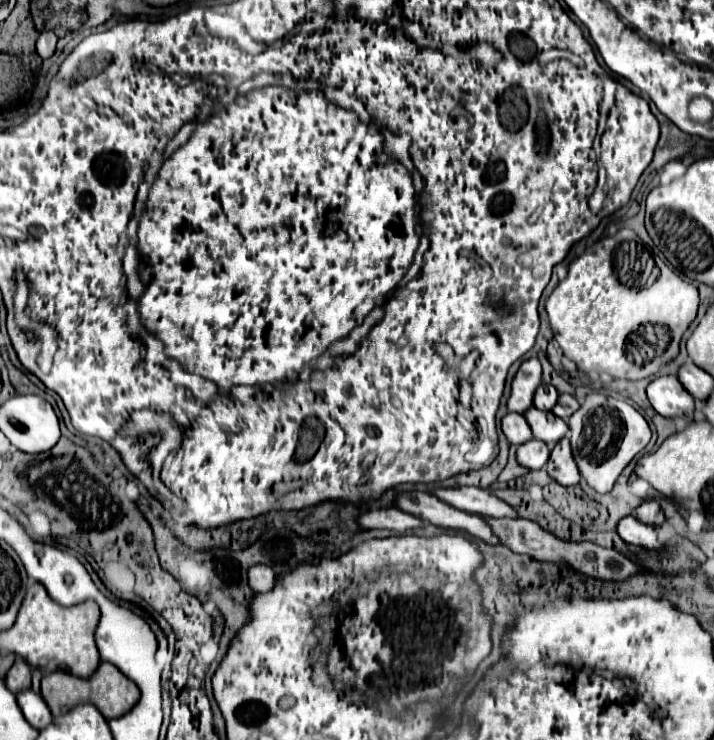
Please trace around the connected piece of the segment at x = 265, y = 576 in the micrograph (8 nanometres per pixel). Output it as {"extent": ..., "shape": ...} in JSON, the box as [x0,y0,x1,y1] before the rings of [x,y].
{"extent":[248,564,276,592],"shape":[[[254,564],[248,570],[248,584],[254,592],[266,592],[274,586],[274,582],[276,582],[276,576],[274,576],[272,568],[266,564]]]}

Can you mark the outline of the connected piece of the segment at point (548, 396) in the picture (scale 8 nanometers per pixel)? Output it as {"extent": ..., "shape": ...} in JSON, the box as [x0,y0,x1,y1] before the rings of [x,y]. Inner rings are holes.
{"extent":[534,384,558,410],"shape":[[[540,384],[534,394],[534,406],[540,410],[552,410],[558,400],[558,392],[550,384]]]}

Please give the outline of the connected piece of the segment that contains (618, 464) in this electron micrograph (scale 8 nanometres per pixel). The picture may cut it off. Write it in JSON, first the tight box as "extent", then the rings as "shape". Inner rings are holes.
{"extent":[568,392,650,494],"shape":[[[590,392],[586,396],[586,402],[578,408],[578,412],[570,416],[568,426],[572,454],[578,464],[578,470],[582,478],[588,482],[588,486],[602,494],[612,490],[616,478],[626,468],[626,464],[640,450],[644,450],[644,446],[650,440],[648,422],[634,406],[598,392]]]}

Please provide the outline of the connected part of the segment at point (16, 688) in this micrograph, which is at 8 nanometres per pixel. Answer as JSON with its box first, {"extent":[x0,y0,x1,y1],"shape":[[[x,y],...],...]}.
{"extent":[4,656,32,694],"shape":[[[16,656],[16,662],[14,662],[14,666],[8,670],[4,682],[6,682],[6,686],[8,686],[8,690],[10,690],[12,694],[18,694],[18,692],[28,690],[28,688],[32,686],[32,682],[30,682],[30,666],[26,664],[24,658]]]}

